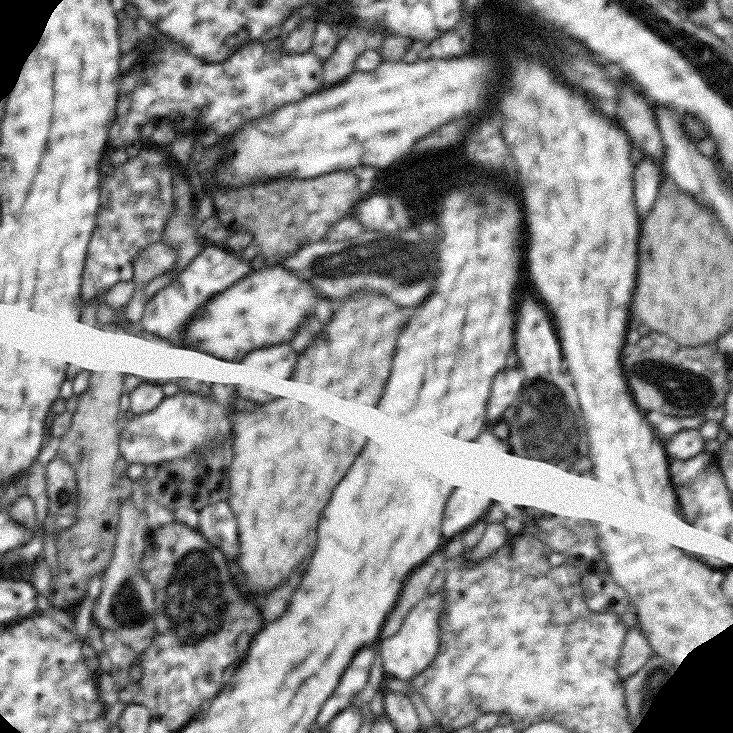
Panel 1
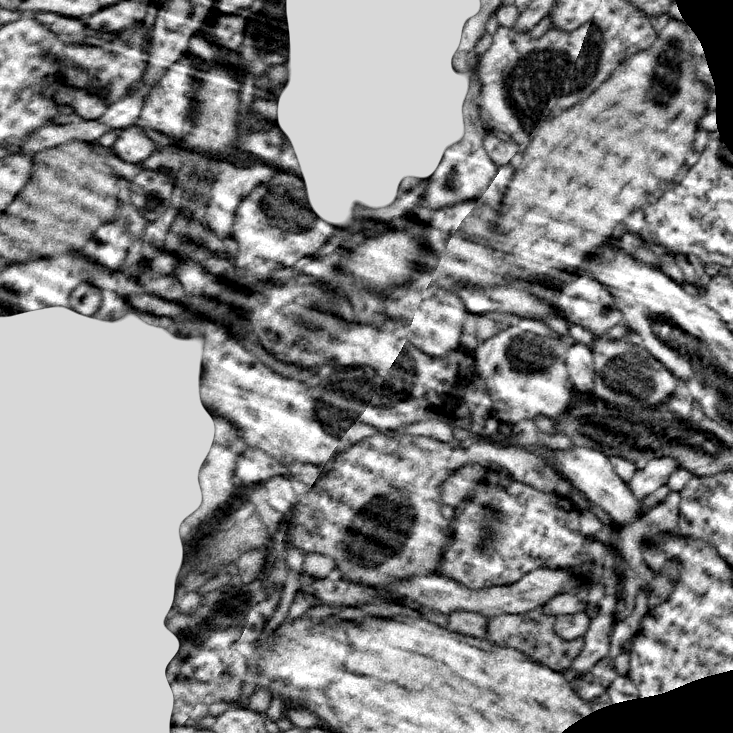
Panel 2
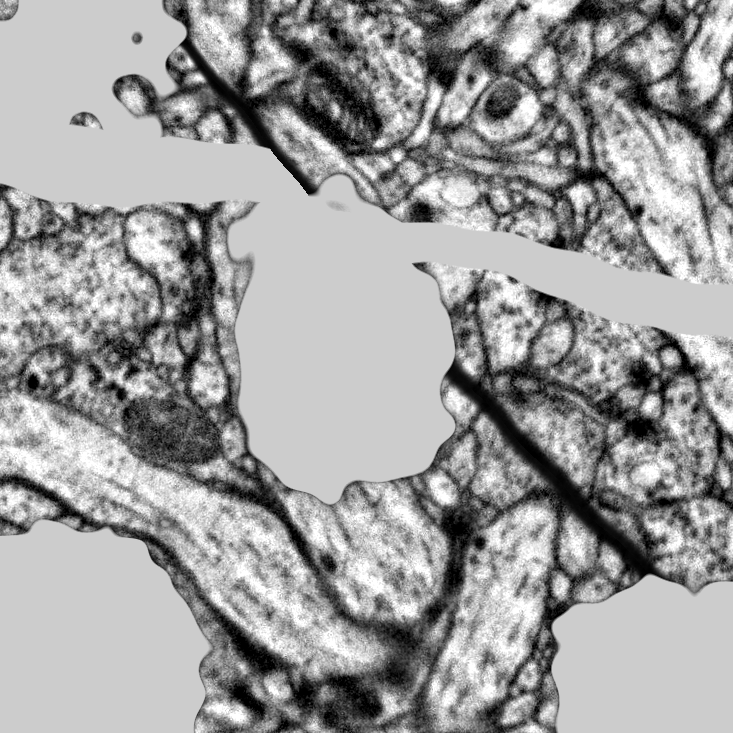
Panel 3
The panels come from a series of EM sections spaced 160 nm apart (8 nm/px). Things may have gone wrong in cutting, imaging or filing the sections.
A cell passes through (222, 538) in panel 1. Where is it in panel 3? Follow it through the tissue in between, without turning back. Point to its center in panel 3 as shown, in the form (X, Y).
(377, 165)

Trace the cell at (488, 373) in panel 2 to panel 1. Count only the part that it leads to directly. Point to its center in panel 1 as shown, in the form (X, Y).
(183, 425)

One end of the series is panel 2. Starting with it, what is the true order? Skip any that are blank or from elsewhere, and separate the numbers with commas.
2, 3, 1

